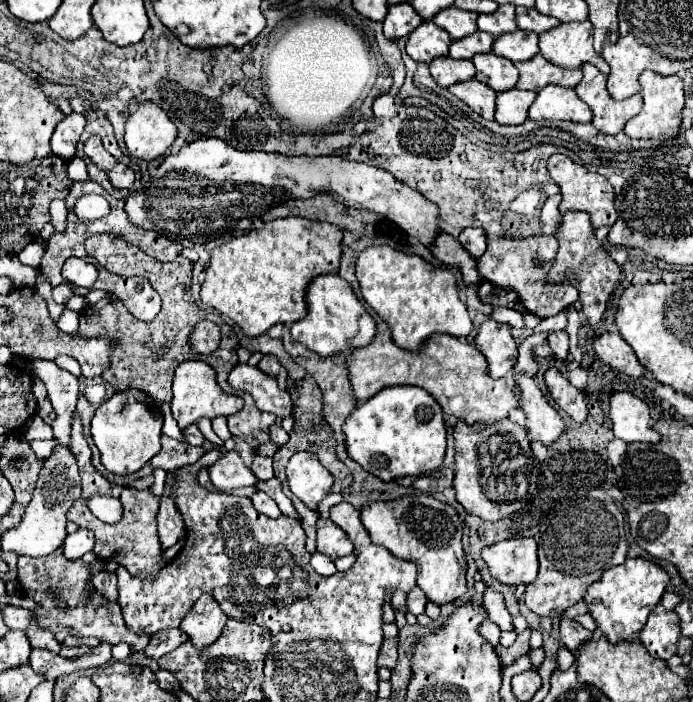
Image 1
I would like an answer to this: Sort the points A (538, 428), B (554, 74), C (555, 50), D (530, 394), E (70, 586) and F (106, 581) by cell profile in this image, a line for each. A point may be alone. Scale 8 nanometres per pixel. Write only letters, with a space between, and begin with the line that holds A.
A D
B
C
E
F

